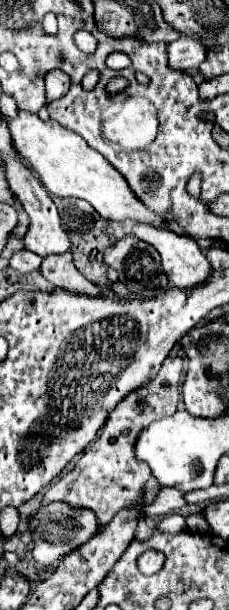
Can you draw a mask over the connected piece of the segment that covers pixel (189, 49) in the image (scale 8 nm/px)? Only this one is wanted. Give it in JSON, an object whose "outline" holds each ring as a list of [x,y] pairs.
{"outline":[[[177,39],[167,43],[167,59],[169,59],[169,69],[183,71],[193,75],[197,79],[197,63],[203,61],[205,57],[205,47],[197,39]]]}

